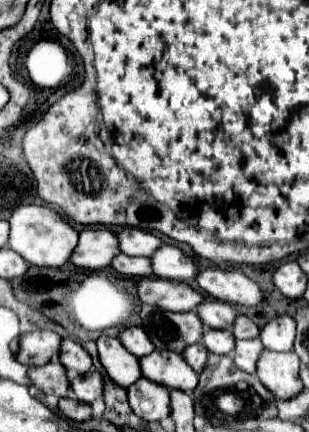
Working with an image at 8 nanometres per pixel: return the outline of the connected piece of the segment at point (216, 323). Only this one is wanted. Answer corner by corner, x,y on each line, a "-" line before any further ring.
206,298
204,302
200,302
196,308
196,314
202,318
206,328
220,328
220,330
230,328
230,322
234,322
236,318
234,306
212,298

